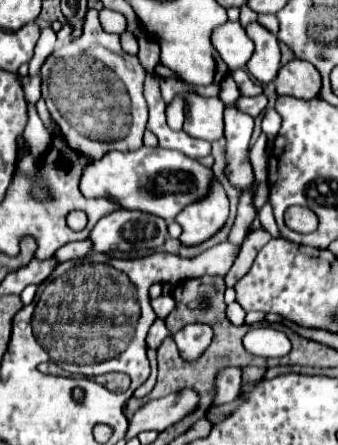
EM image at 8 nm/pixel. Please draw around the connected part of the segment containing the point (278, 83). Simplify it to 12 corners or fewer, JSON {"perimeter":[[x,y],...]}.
{"perimeter":[[301,59],[285,63],[275,79],[277,95],[317,97],[321,75]]}

